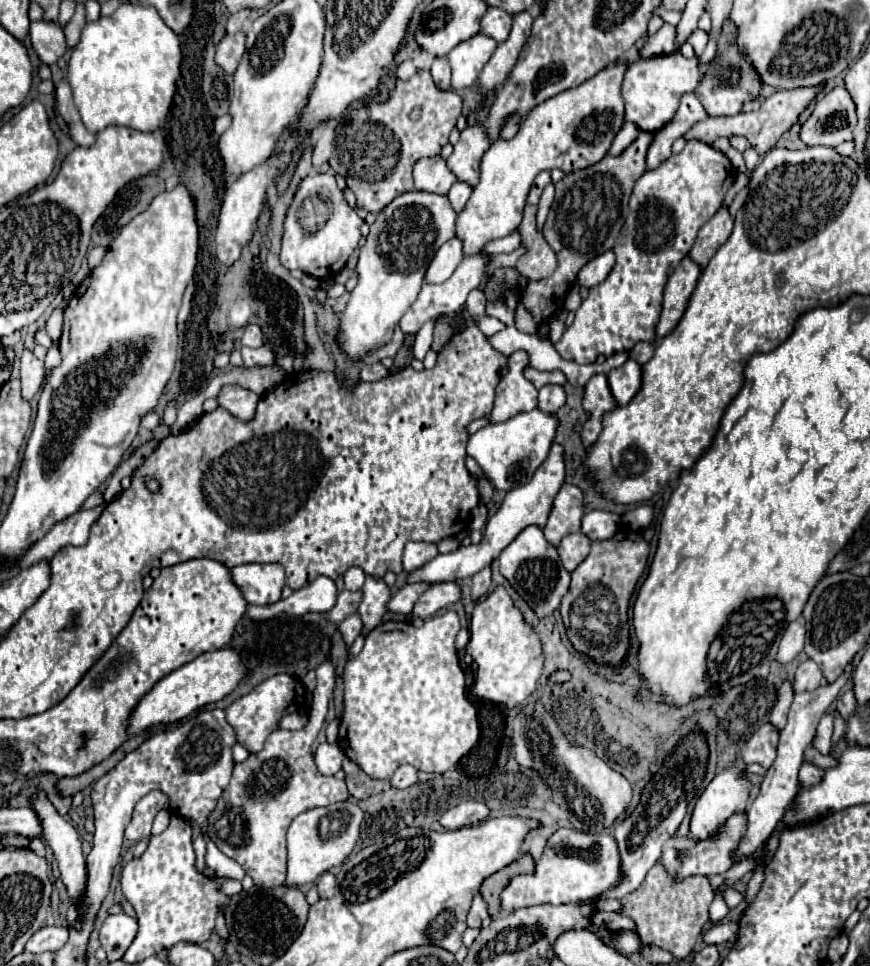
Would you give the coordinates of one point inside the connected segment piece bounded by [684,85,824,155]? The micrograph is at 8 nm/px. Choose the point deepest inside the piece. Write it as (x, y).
(763, 128)

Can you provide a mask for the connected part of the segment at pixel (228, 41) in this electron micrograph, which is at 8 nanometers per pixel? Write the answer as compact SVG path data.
M236 33L236 35L226 35L218 47L216 47L216 65L220 69L224 69L224 73L232 75L238 67L238 61L242 59L246 47L246 35L244 33Z

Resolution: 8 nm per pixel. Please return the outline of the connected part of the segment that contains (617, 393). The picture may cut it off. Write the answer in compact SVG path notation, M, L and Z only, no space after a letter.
M628 359L622 367L612 369L608 373L608 385L618 405L628 405L632 397L640 391L640 383L642 383L642 367L632 359Z

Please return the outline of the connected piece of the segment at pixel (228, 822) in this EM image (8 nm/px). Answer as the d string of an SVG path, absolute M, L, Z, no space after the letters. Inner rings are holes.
M324 659L316 667L316 691L314 691L314 705L310 709L308 725L300 731L286 731L286 729L274 731L266 739L266 745L260 753L250 755L244 763L238 763L234 767L230 785L226 787L226 791L218 799L218 807L210 815L210 839L218 845L218 849L224 855L228 855L236 863L240 863L240 867L246 871L246 875L252 877L256 887L280 887L280 885L284 885L284 879L286 879L286 831L288 831L294 817L298 817L300 813L304 813L308 809L328 807L332 803L348 799L346 783L336 779L336 777L320 775L316 765L314 765L312 751L310 751L310 747L312 747L312 743L314 743L314 739L316 739L316 735L322 729L322 723L326 719L328 699L334 691L334 679L336 679L336 675L332 669L332 661Z

